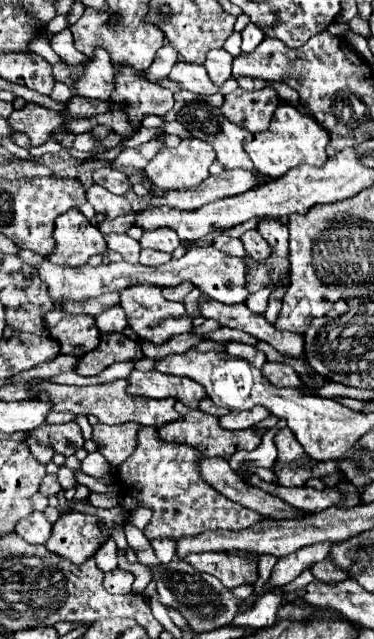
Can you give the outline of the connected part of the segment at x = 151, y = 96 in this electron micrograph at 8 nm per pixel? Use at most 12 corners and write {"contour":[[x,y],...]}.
{"contour":[[116,68],[114,102],[132,124],[164,116],[174,98],[136,68]]}

